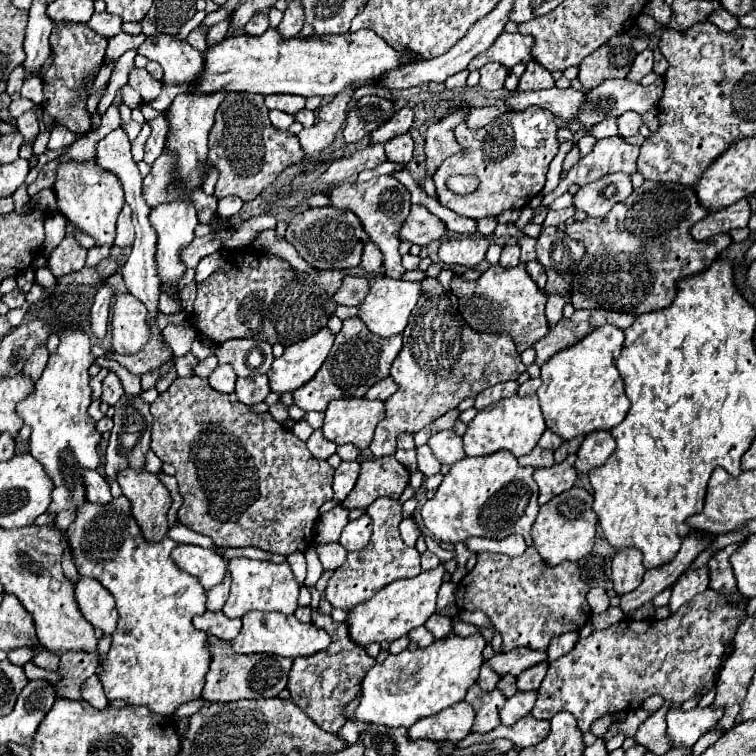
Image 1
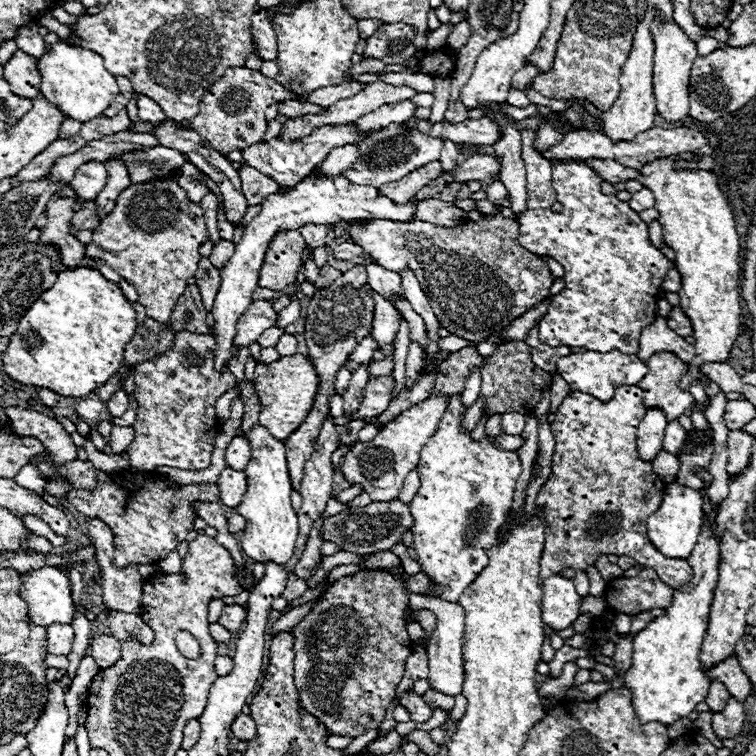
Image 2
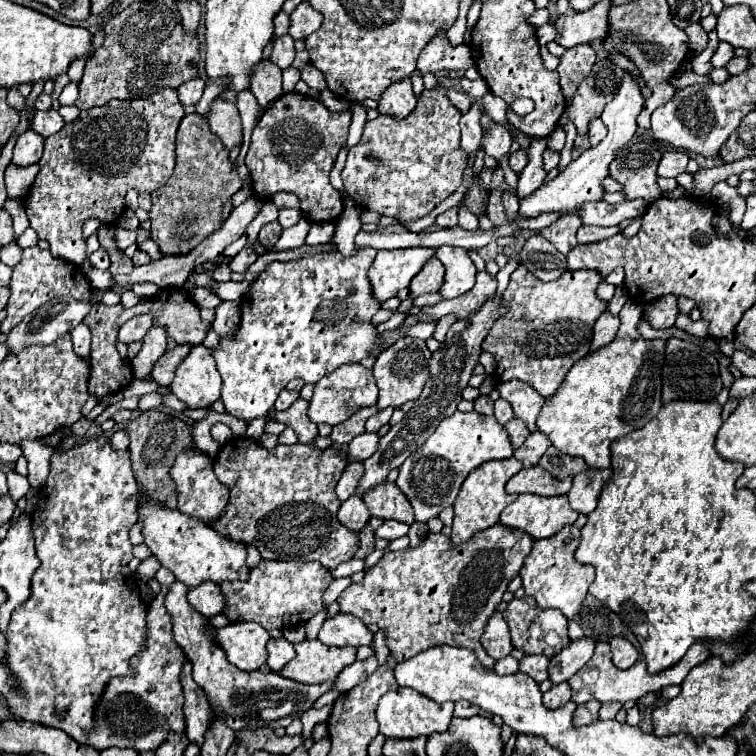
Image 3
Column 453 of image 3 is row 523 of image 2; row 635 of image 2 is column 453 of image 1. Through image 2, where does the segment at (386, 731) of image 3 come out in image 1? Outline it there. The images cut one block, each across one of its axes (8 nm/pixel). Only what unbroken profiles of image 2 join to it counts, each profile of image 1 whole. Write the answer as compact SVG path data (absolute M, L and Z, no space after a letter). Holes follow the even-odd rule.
M476 634L470 638L450 636L446 640L436 640L432 646L404 650L400 654L390 654L382 664L372 666L362 682L360 706L352 720L347 720L338 730L338 736L348 744L354 744L369 724L382 724L390 728L406 726L410 728L416 720L432 716L456 702L462 702L466 690L478 680L482 666L482 650L486 640Z

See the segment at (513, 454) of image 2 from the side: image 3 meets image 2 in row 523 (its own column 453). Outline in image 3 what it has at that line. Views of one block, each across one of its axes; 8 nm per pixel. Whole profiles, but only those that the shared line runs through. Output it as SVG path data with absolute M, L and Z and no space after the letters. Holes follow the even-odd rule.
M460 412L444 418L436 432L398 468L400 476L396 486L410 500L416 522L428 522L436 518L444 508L452 506L466 476L488 460L504 460L514 454L510 438L504 426L496 424L494 416L482 416L478 412Z

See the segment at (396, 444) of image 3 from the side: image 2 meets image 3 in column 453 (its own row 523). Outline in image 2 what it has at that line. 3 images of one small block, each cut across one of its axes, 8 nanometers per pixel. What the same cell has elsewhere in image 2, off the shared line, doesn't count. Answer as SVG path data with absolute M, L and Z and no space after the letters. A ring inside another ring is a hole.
M372 502L366 508L348 508L342 514L336 514L324 522L324 540L336 542L342 550L356 554L372 554L392 550L398 542L402 542L404 532L410 532L414 526L414 518L410 514L408 504L396 502Z

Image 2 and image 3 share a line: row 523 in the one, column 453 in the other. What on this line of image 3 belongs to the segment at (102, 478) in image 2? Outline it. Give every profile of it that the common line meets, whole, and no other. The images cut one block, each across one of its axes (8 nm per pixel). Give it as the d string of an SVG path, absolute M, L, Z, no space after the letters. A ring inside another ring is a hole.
M438 84L432 90L422 90L418 96L418 104L404 120L396 120L396 116L378 116L376 120L368 120L364 126L362 140L350 148L346 166L342 170L342 180L348 196L366 210L374 210L382 216L390 216L396 224L408 226L410 222L430 214L442 200L456 192L462 184L462 174L466 170L466 154L460 150L460 110L448 100L446 86Z

